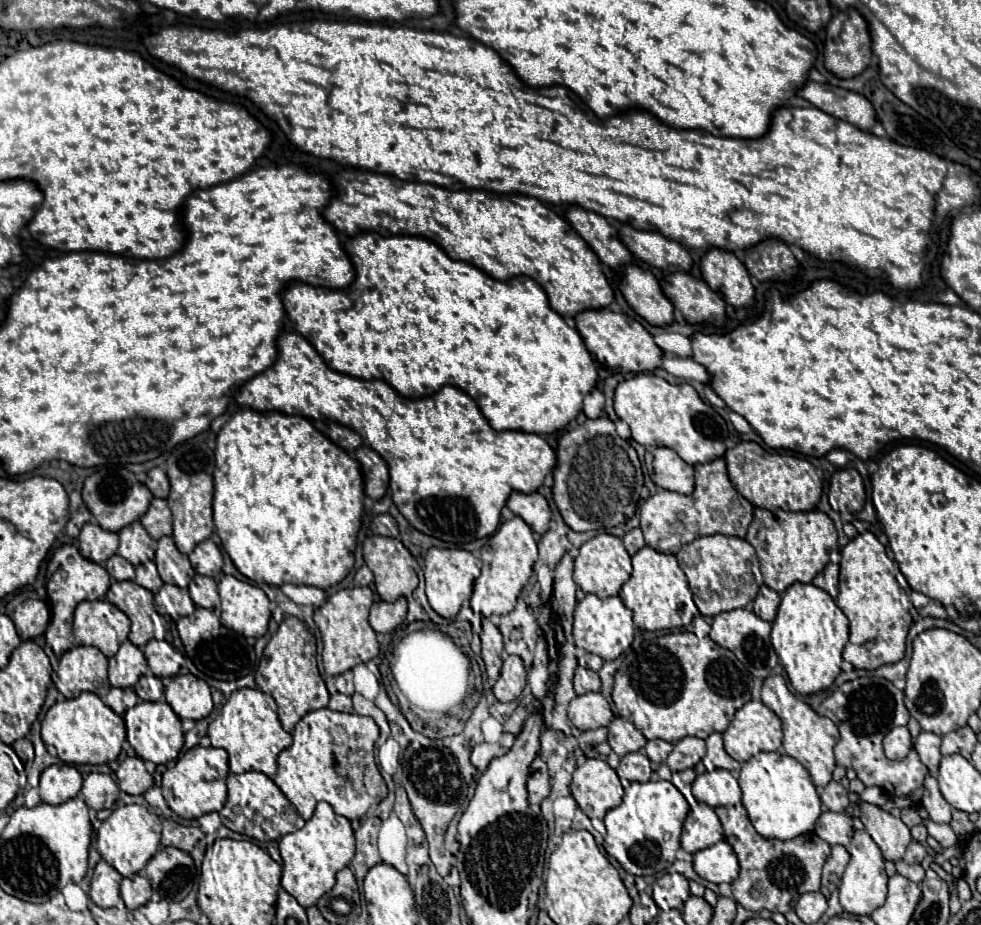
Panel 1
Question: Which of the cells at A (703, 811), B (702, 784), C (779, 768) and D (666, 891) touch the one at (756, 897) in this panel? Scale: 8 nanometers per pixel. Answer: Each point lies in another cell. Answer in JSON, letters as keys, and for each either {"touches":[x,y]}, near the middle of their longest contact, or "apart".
{"A":{"touches":[719,822]},"B":{"touches":[727,806]},"C":{"touches":[765,836]},"D":"apart"}

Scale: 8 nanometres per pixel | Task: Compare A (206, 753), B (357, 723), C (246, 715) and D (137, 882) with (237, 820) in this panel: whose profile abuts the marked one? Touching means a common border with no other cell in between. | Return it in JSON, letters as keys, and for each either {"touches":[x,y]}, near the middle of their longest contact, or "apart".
{"A":{"touches":[226,791]},"B":{"touches":[287,799]},"C":{"touches":[252,770]},"D":"apart"}

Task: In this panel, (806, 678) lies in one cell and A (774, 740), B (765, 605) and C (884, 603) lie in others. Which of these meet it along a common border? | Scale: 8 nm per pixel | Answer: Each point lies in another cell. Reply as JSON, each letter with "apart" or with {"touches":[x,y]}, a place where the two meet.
{"A":"apart","B":{"touches":[777,608]},"C":{"touches":[848,626]}}

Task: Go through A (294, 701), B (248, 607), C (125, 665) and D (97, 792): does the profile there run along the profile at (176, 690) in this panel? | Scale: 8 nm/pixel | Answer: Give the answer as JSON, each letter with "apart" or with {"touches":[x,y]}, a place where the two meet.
{"A":"apart","B":"apart","C":"apart","D":"apart"}

